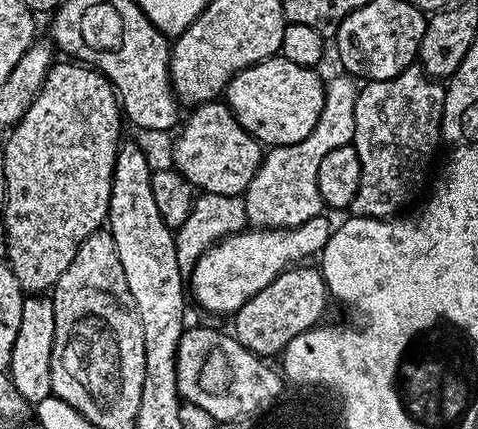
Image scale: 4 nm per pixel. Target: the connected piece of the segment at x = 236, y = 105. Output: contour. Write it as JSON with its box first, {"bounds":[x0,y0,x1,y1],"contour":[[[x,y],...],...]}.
{"bounds":[225,56,325,147],"contour":[[[282,56],[266,58],[256,66],[242,70],[229,83],[225,91],[225,101],[235,114],[237,121],[264,147],[297,144],[313,132],[325,104],[325,92],[323,91],[325,82],[322,77],[319,79],[319,72],[318,69],[310,66],[293,64],[288,58]]]}

